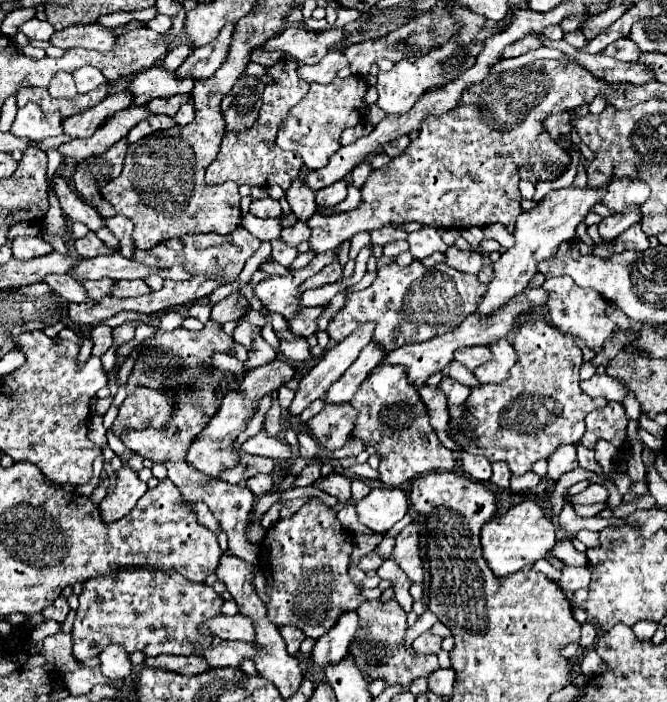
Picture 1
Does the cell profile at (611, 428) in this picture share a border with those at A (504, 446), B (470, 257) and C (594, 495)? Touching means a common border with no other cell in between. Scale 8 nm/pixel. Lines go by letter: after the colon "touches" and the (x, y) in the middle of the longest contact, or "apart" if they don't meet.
A: touches (584, 419)
B: apart
C: apart

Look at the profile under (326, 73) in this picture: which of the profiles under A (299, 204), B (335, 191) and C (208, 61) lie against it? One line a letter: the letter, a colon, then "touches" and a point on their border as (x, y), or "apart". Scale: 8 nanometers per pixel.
A: apart
B: apart
C: apart

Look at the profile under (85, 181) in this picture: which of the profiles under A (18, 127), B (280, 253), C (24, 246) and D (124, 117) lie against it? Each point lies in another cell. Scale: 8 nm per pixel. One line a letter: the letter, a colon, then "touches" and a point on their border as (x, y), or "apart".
A: apart
B: apart
C: apart
D: touches (103, 152)

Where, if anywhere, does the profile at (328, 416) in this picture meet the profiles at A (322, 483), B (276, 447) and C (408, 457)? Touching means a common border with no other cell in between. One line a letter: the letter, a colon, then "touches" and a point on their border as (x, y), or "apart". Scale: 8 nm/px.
A: apart
B: apart
C: touches (356, 417)

